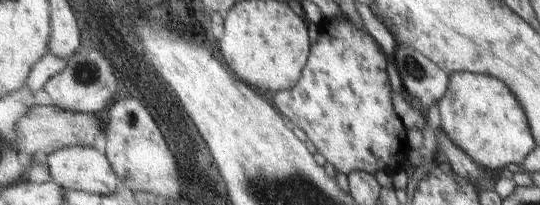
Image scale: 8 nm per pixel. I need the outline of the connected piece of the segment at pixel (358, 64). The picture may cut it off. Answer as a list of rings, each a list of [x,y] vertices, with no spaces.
[[[342,18],[340,21],[325,20],[318,25],[319,37],[312,46],[312,52],[305,66],[301,80],[289,88],[273,92],[273,105],[283,112],[289,122],[297,124],[307,135],[308,142],[322,158],[329,162],[337,172],[347,176],[355,171],[369,172],[375,175],[384,171],[391,176],[400,172],[409,160],[411,147],[408,130],[395,112],[393,88],[387,74],[387,56],[379,44],[355,24]]]

